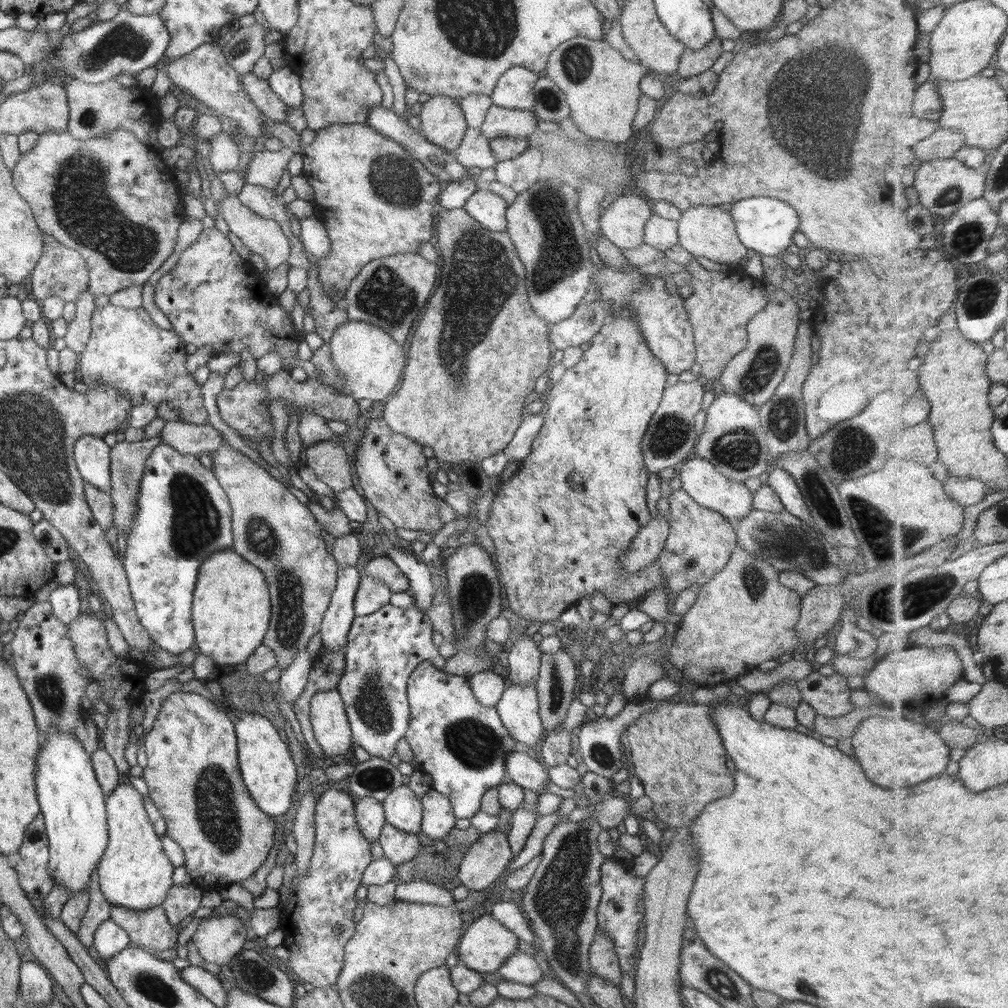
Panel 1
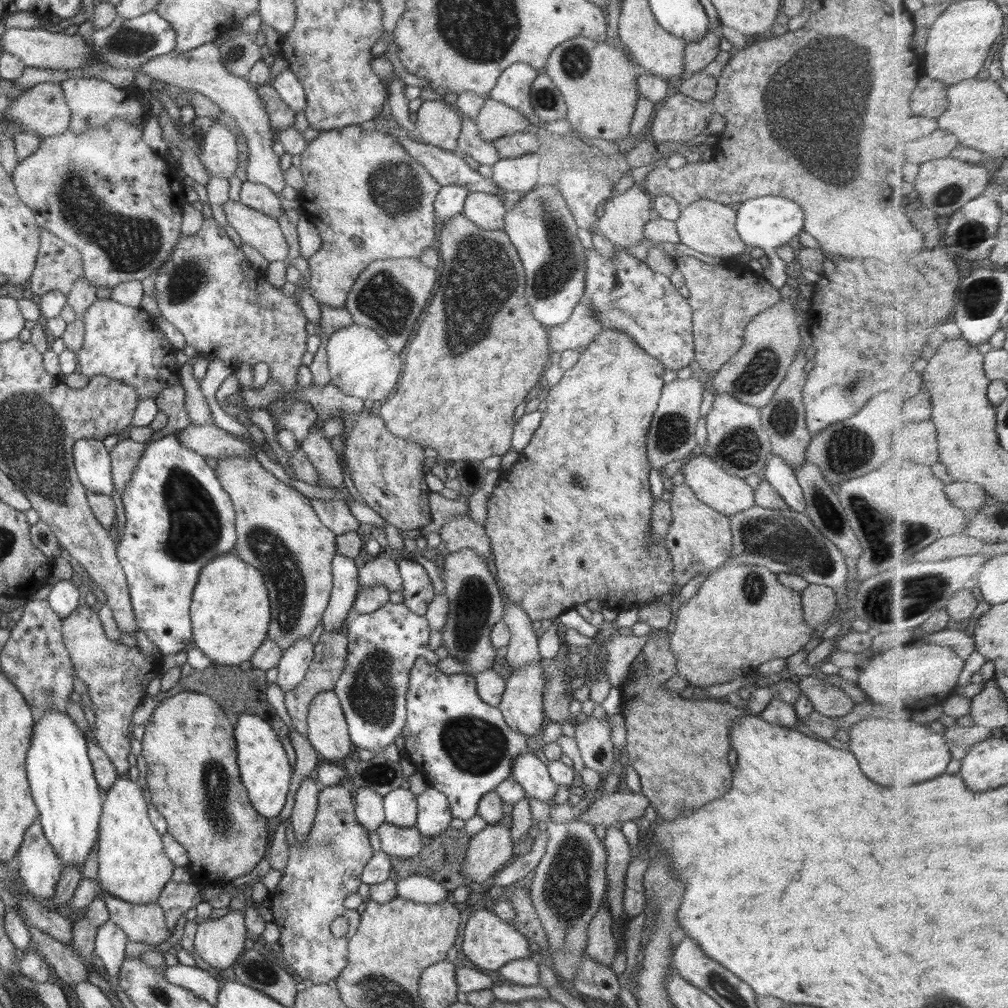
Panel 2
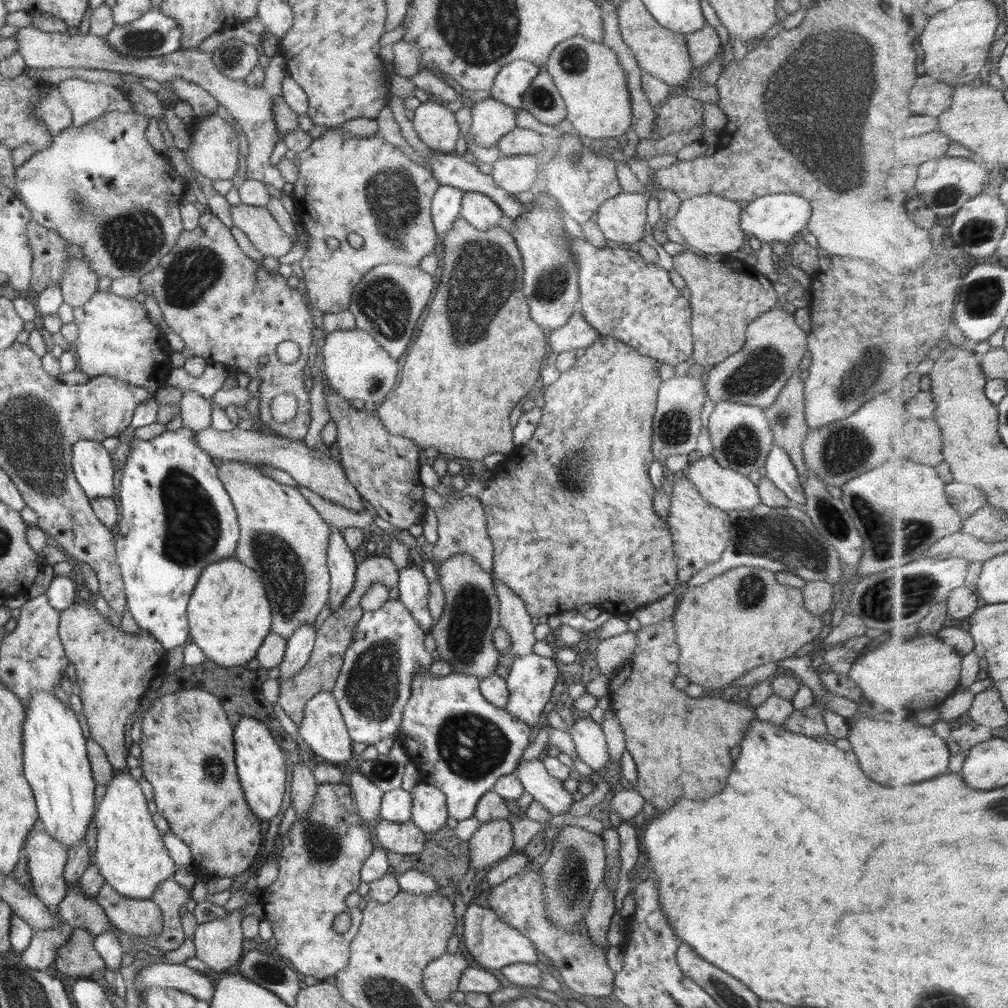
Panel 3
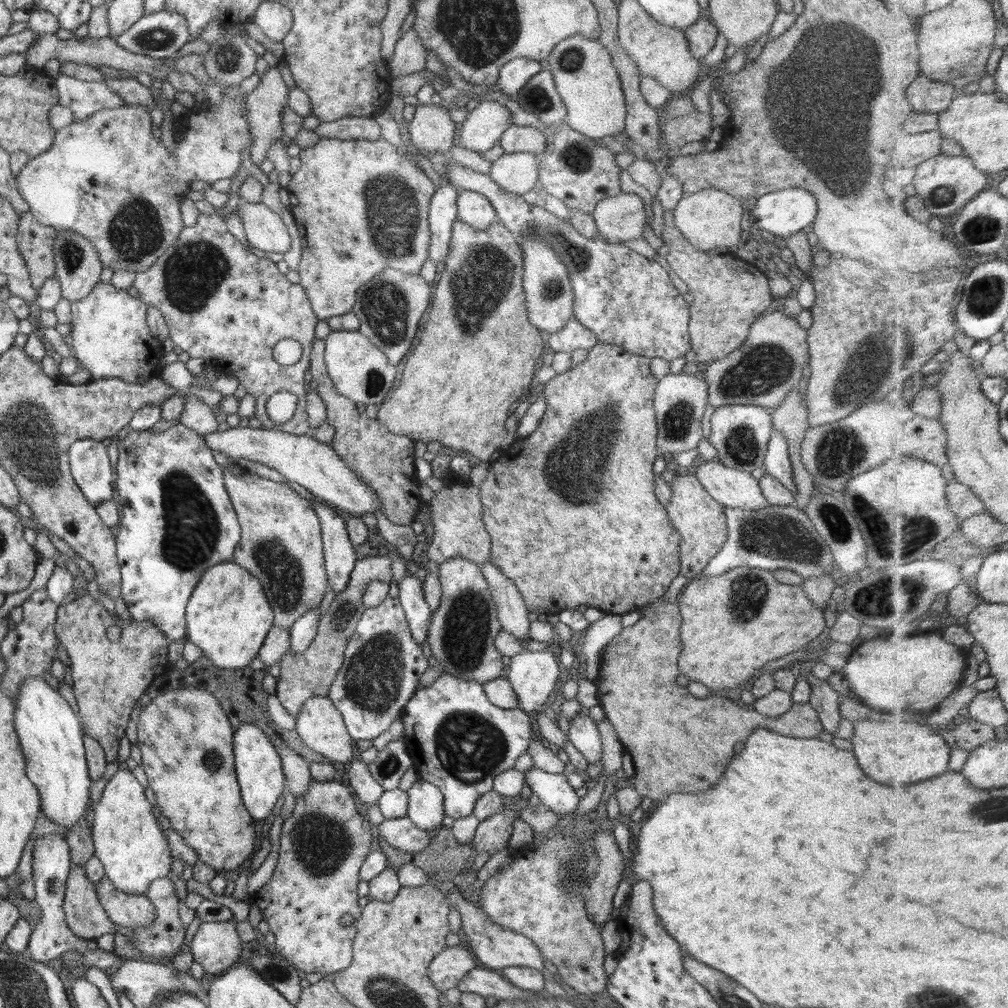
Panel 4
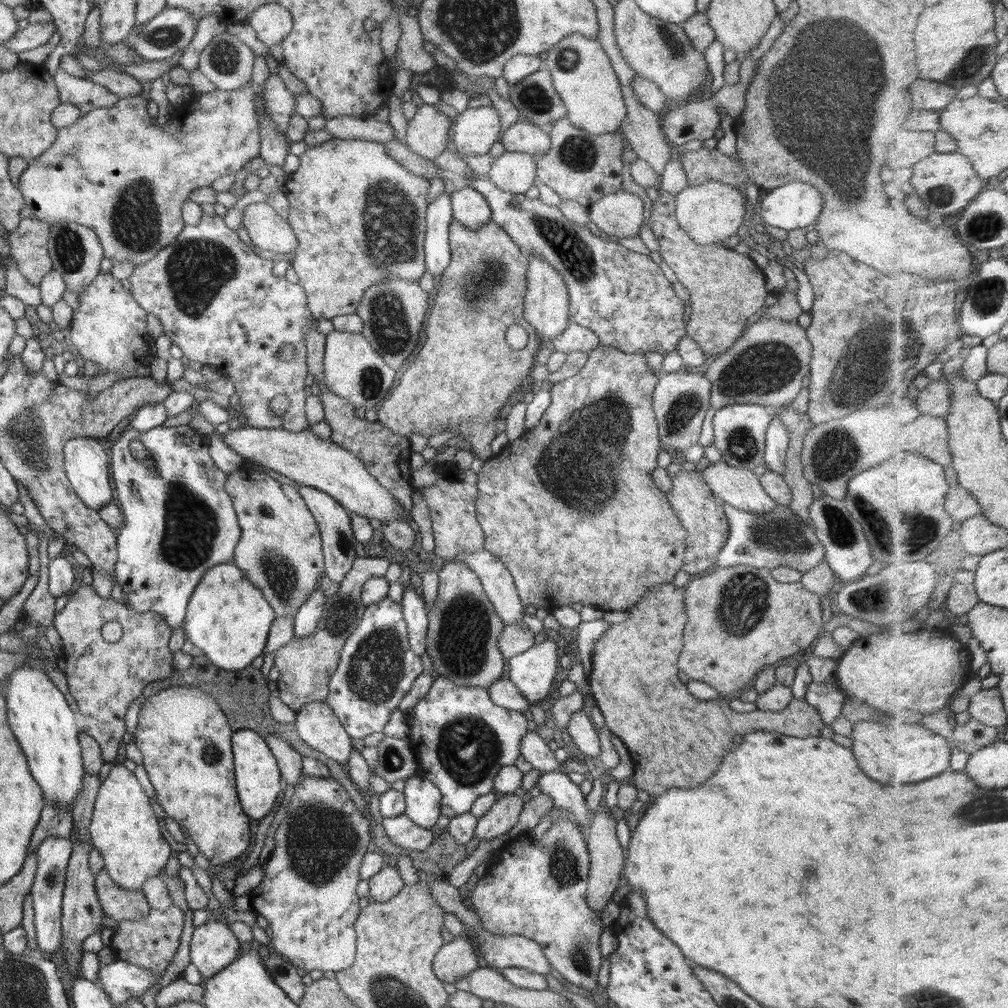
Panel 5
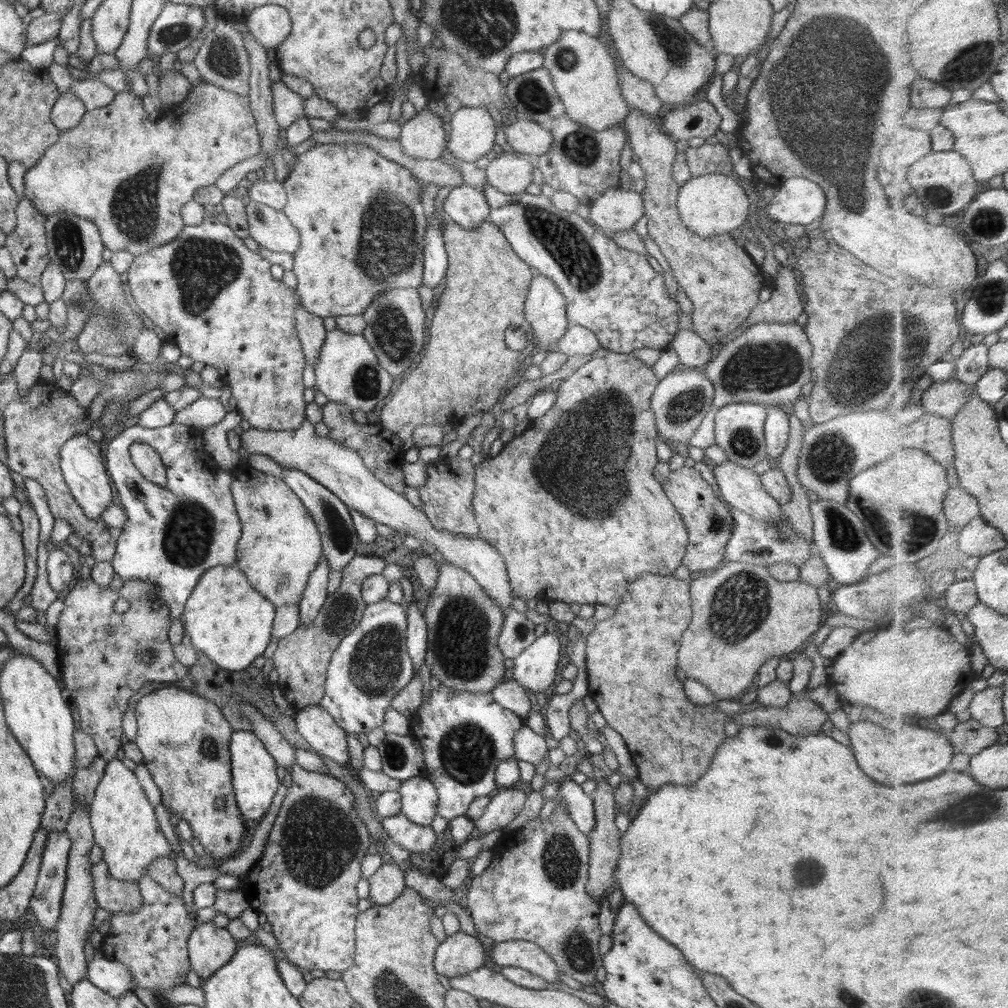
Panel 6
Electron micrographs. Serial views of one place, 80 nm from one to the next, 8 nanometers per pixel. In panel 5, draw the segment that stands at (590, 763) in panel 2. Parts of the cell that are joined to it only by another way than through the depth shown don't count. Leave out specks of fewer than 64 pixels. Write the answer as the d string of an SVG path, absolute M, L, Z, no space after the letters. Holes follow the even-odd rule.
M582 710L575 712L565 728L571 737L572 743L578 746L578 750L588 757L599 757L601 753L601 744L595 725L592 723Z

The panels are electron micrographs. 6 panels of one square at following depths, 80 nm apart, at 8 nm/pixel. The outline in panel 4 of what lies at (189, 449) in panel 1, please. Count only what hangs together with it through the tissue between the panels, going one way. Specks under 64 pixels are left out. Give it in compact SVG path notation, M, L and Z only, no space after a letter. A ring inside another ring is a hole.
M253 423L248 427L230 427L223 432L216 430L205 434L204 440L210 450L219 450L236 460L246 458L274 468L286 480L297 482L315 498L325 500L348 514L373 515L375 510L379 510L381 502L373 487L361 480L331 445L320 443L309 433L296 436L278 429L268 430Z

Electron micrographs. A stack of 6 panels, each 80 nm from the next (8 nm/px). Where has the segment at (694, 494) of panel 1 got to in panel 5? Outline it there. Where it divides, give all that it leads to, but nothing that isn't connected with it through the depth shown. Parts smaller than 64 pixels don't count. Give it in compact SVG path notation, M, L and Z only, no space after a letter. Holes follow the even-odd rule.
M720 460L701 472L704 482L723 503L743 511L769 513L778 508L752 470L736 468Z

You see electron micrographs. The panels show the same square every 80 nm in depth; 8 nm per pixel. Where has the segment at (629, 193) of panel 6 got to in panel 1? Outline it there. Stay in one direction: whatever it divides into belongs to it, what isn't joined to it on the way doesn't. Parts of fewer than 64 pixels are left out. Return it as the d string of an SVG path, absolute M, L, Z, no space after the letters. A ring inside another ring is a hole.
M637 193L617 197L599 219L601 235L619 249L638 248L643 242L646 221L652 217L652 203Z

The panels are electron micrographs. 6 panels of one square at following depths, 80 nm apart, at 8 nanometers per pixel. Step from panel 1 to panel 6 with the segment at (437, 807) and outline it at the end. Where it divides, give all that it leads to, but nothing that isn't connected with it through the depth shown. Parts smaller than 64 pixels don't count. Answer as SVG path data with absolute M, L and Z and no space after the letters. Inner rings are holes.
M423 775L401 781L401 813L419 826L430 826L437 815L438 793L434 785Z

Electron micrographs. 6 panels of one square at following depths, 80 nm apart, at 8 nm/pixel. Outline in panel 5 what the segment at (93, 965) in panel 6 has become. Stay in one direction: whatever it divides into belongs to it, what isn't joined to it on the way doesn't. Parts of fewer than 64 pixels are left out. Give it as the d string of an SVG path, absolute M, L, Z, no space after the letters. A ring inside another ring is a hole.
M120 959L110 964L100 964L98 976L100 986L113 1004L140 1001L146 990L158 982L152 971Z

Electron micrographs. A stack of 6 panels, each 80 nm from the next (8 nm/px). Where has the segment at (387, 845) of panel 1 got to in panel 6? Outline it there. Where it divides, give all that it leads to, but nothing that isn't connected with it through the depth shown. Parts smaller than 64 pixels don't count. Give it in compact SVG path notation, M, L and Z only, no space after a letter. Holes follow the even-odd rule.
M401 812L394 816L381 817L381 826L391 840L411 853L430 851L440 837L431 826L414 824Z

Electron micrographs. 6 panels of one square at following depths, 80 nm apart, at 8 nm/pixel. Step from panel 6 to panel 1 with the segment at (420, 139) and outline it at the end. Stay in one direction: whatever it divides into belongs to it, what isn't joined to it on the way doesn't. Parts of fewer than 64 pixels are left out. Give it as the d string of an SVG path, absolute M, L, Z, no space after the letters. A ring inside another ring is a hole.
M434 96L424 103L420 112L420 134L426 141L454 153L466 131L467 122L460 110L448 96Z

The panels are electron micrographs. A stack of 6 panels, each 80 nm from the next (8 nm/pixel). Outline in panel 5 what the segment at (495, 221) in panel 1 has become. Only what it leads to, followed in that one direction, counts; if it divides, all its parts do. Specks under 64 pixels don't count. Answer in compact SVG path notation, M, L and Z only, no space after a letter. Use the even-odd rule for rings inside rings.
M461 185L451 194L452 218L478 230L491 221L491 210L484 197L472 187Z

